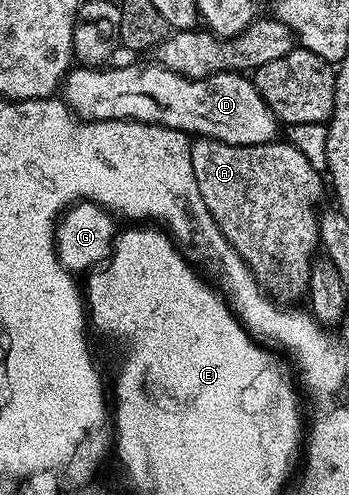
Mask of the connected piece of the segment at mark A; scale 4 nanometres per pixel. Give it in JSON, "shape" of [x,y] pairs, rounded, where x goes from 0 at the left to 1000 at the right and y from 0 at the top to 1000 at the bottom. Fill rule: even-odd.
{"shape":[[[570,277],[544,291],[542,319],[553,333],[553,358],[564,358],[564,382],[576,382],[576,398],[587,398],[587,422],[599,422],[599,430],[610,430],[610,446],[622,446],[622,455],[633,463],[633,471],[656,487],[656,495],[668,503],[679,503],[679,511],[691,511],[691,519],[708,531],[708,541],[731,556],[731,566],[739,568],[745,580],[799,608],[845,608],[834,604],[851,602],[854,596],[860,600],[877,598],[885,560],[891,558],[891,527],[905,521],[908,509],[920,499],[914,487],[917,428],[911,424],[903,426],[903,416],[926,402],[926,378],[931,386],[928,356],[920,345],[920,356],[914,356],[911,341],[880,323],[877,309],[854,305],[840,291],[808,289],[808,285],[682,297],[679,293],[645,293],[619,281]]]}

